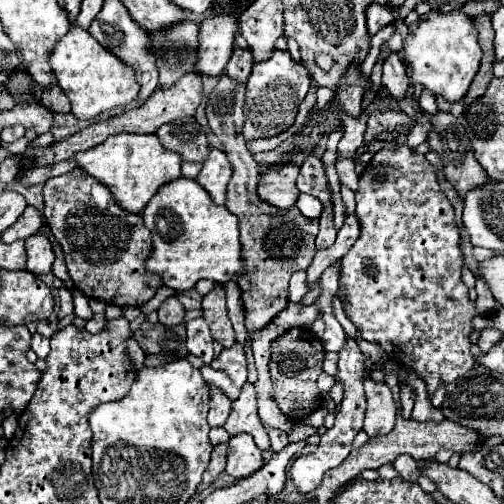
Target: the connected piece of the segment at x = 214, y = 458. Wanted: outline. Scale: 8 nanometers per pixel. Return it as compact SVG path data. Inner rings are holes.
M218 444L212 450L212 456L210 456L210 462L208 462L208 468L204 472L204 478L202 478L198 492L208 488L218 478L218 474L224 470L224 466L226 466L226 444Z

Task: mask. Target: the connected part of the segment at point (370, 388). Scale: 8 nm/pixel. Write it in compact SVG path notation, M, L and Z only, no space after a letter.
M366 378L364 390L366 390L366 402L368 402L364 432L368 436L388 434L394 428L394 416L396 416L396 404L392 400L392 392L388 384Z

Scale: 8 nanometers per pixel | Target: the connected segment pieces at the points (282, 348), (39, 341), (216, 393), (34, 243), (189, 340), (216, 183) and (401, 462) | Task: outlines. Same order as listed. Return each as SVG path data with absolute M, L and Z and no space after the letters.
M292 328L282 338L274 340L270 358L270 376L274 380L274 400L278 408L292 420L302 420L310 416L320 406L320 390L316 378L322 372L324 348L322 342L308 328Z
M34 334L32 350L38 354L38 358L46 358L48 352L50 352L50 338L46 338L42 334Z
M210 390L210 412L208 412L208 424L210 428L218 428L218 426L224 426L228 416L230 416L230 406L232 402L218 390Z
M34 234L30 238L26 238L26 252L28 252L28 270L36 276L44 276L52 270L52 262L54 262L54 250L52 250L52 242L42 236L42 234Z
M194 318L186 322L186 348L190 354L202 358L204 364L210 364L214 358L212 344L214 340L204 318Z
M212 148L210 156L206 158L204 168L196 180L208 190L212 200L222 206L226 200L226 184L228 184L230 176L232 176L232 164L228 162L226 154Z
M401 455L398 460L396 460L396 470L402 474L404 480L408 482L416 482L420 472L418 472L418 464L414 458L410 458L408 455Z

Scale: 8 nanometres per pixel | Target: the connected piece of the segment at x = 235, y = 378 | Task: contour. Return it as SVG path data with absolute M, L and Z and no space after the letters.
M234 344L232 348L226 348L222 350L222 354L218 356L218 360L212 362L212 368L214 370L224 370L232 382L242 388L246 384L246 378L248 378L248 370L246 370L246 354L244 354L244 348L242 344Z

